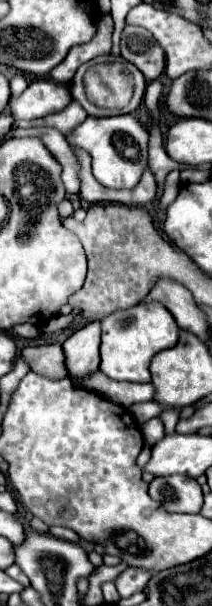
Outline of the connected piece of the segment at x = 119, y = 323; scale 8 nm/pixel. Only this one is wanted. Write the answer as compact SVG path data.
M138 303L130 309L116 311L102 319L102 345L100 345L100 371L106 373L110 379L116 381L134 381L134 383L148 383L150 371L148 365L152 357L162 351L170 349L178 343L178 323L162 307L162 303Z

